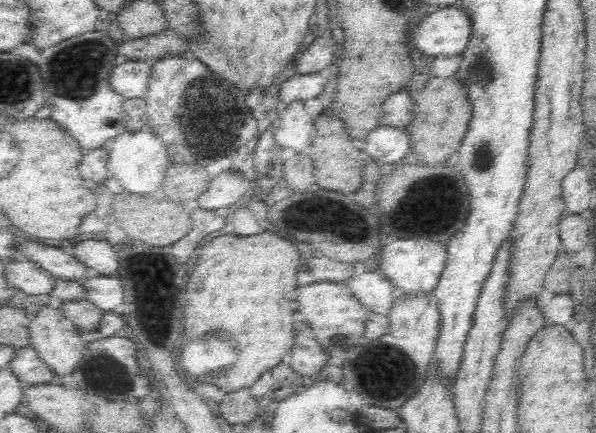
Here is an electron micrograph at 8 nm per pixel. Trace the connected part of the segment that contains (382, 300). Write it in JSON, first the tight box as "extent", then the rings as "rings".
{"extent":[346,273,397,315],"rings":[[[362,273],[348,279],[346,287],[350,287],[350,294],[358,300],[368,312],[378,312],[388,315],[391,305],[397,296],[386,279],[380,273]]]}

